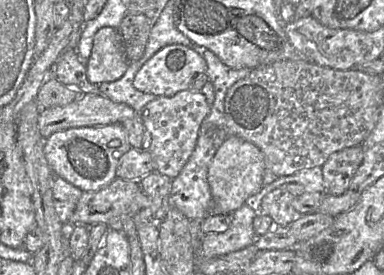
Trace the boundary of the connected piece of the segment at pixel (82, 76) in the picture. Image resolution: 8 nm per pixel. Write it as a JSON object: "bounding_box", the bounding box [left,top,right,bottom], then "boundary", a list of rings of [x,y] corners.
{"bounding_box":[53,48,99,94],"boundary":[[[67,48],[53,69],[53,76],[62,84],[80,91],[82,94],[99,94],[99,87],[92,84],[86,73],[84,65],[78,56],[77,50]]]}

